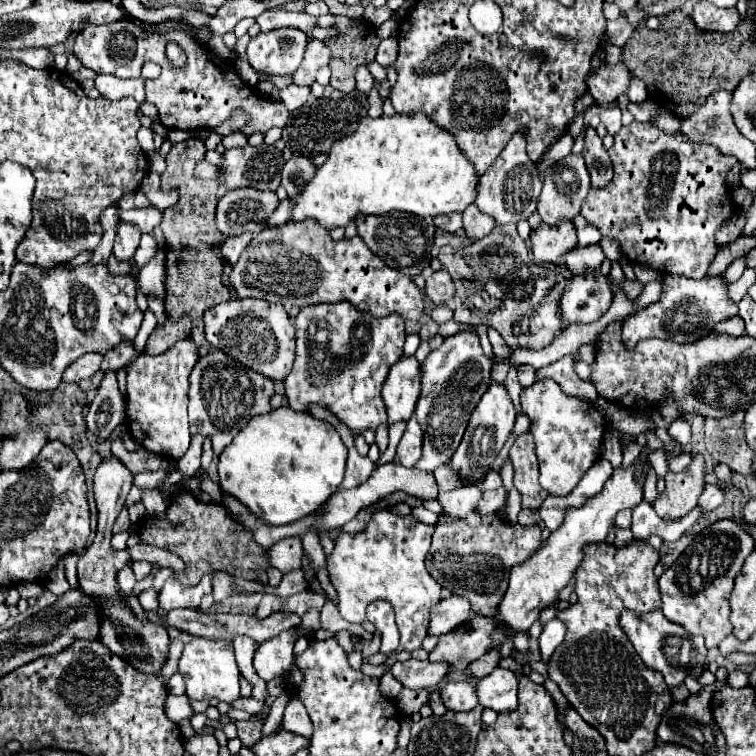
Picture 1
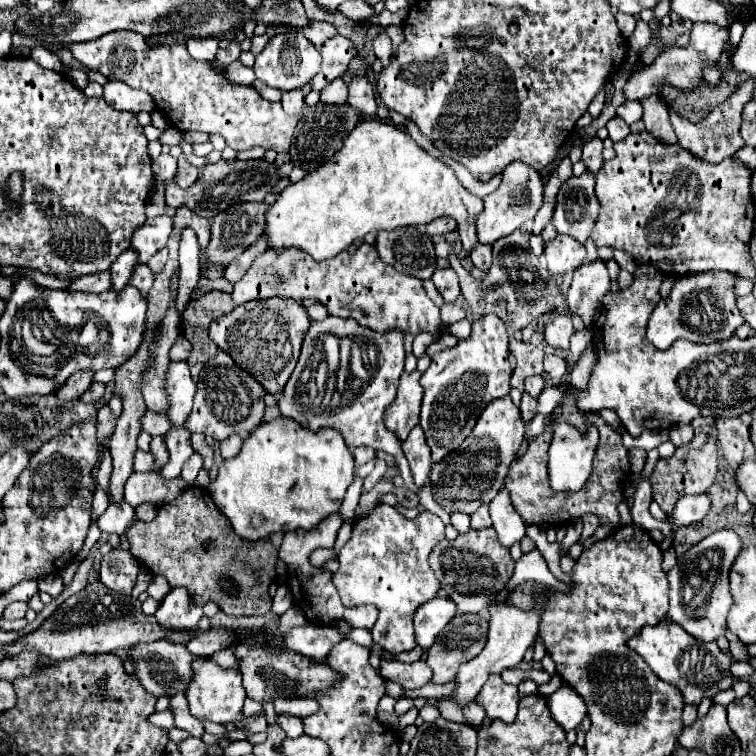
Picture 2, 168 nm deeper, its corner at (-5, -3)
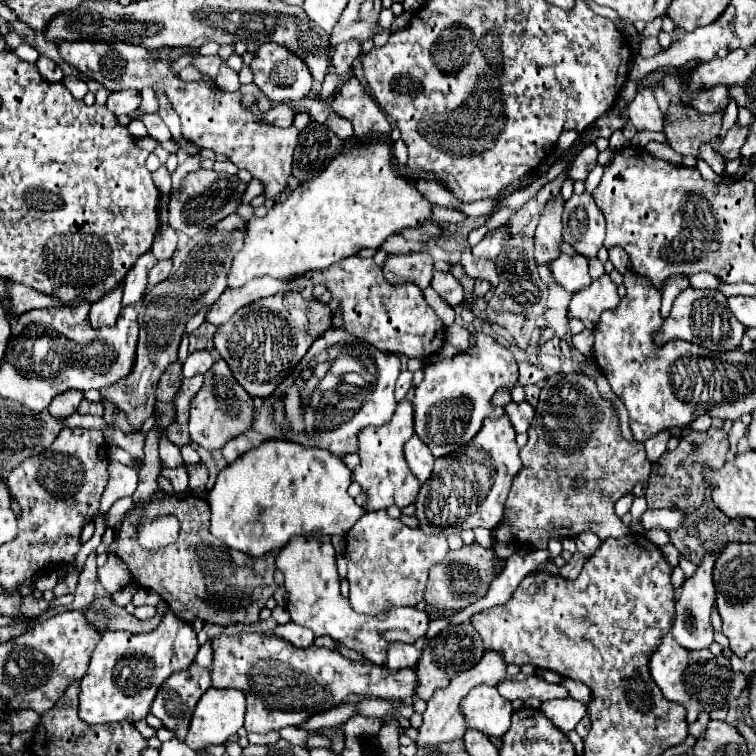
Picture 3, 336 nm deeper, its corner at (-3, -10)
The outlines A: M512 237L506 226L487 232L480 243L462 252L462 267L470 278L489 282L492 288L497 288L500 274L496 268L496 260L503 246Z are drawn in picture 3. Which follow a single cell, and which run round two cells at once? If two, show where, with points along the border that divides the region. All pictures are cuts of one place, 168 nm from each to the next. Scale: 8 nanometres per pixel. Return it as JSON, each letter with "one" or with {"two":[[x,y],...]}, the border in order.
{"A":{"two":[[471,248],[471,254],[474,257],[495,262]]}}

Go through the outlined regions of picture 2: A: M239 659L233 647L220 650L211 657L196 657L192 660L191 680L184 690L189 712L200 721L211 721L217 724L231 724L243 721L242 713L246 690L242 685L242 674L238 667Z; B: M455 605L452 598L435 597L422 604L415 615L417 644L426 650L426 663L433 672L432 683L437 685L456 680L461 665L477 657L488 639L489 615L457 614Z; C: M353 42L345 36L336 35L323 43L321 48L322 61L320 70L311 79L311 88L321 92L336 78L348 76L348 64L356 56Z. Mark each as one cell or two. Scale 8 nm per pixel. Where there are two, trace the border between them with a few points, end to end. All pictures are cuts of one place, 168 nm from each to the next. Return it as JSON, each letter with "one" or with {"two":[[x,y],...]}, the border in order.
{"A":{"two":[[208,658],[222,667],[237,667]]},"B":{"two":[[456,613],[440,632],[426,650]]},"C":"one"}

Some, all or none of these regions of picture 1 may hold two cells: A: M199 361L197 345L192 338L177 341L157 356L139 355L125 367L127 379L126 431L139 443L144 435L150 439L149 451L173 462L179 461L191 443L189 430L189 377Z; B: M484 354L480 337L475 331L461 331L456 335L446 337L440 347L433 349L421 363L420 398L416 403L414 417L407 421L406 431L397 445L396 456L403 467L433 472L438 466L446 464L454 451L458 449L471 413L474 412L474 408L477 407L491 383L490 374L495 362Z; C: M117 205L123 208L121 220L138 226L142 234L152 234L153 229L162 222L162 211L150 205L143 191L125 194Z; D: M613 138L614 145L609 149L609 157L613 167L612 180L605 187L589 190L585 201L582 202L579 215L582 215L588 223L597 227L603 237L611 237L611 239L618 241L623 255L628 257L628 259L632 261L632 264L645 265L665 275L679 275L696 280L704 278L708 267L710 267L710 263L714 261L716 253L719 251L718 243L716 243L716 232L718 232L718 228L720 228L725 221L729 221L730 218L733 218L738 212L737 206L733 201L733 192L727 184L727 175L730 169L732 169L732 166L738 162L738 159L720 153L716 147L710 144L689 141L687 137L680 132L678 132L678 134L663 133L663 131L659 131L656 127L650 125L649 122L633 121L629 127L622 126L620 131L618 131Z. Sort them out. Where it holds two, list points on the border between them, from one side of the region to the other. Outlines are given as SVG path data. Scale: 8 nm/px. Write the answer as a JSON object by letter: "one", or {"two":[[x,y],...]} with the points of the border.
{"A":"one","B":{"two":[[414,417],[422,432],[422,452],[415,463],[415,467]]},"C":{"two":[[150,206],[140,209],[123,209]]},"D":"one"}

